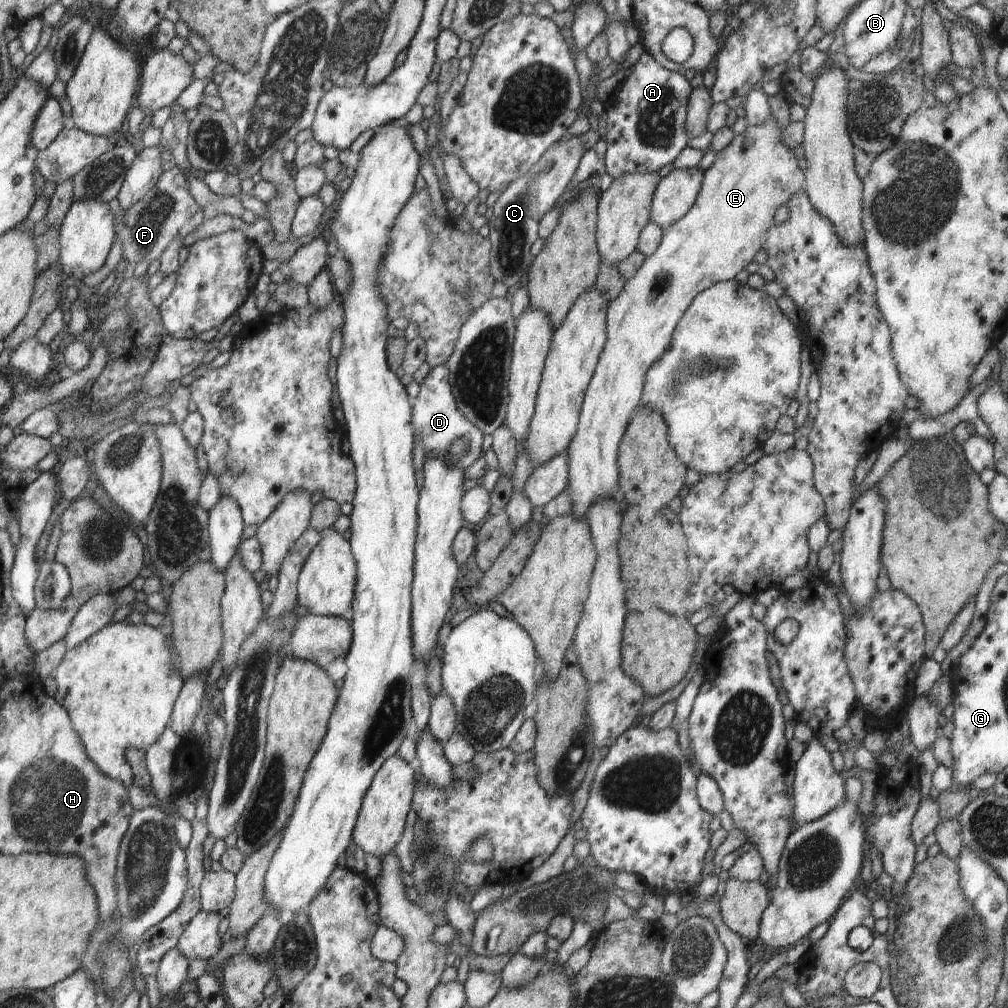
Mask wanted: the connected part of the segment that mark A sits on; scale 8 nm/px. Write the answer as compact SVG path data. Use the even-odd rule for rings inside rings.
M648 52L632 67L622 86L603 103L606 112L605 172L610 178L622 174L646 174L672 164L689 138L686 134L687 106L693 88L683 73L662 68Z

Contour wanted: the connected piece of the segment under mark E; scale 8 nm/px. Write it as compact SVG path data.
M770 114L770 118L766 118L764 124L760 124L760 126L748 126L745 133L734 136L726 148L717 152L713 165L703 172L700 192L698 193L696 202L692 205L692 208L688 210L688 214L682 216L682 218L680 218L678 222L674 222L672 226L663 229L661 242L658 248L654 250L654 254L650 254L650 256L645 258L644 263L636 270L634 276L625 281L624 288L620 290L620 294L609 303L605 316L606 344L604 345L602 354L600 354L594 376L592 376L585 392L577 432L574 434L574 438L572 438L568 447L568 490L566 490L566 492L568 492L568 498L570 502L572 502L572 510L570 513L574 518L585 518L588 508L590 508L600 496L619 498L620 484L618 484L618 480L620 480L620 474L618 474L617 458L622 437L624 436L624 432L626 432L629 420L638 409L644 388L644 380L646 380L646 372L648 372L648 368L668 350L674 329L678 326L680 320L682 320L685 310L692 304L697 294L704 292L704 290L714 286L714 284L718 284L718 282L734 280L736 275L744 270L750 262L754 262L754 257L764 246L764 240L766 240L768 230L770 230L772 224L774 224L774 212L776 212L780 206L787 205L788 200L790 200L794 192L798 192L800 188L804 188L805 176L798 167L798 156L795 155L794 150L790 150L790 148L786 148L786 146L782 144L782 130L784 130L784 127L779 127L776 118Z

